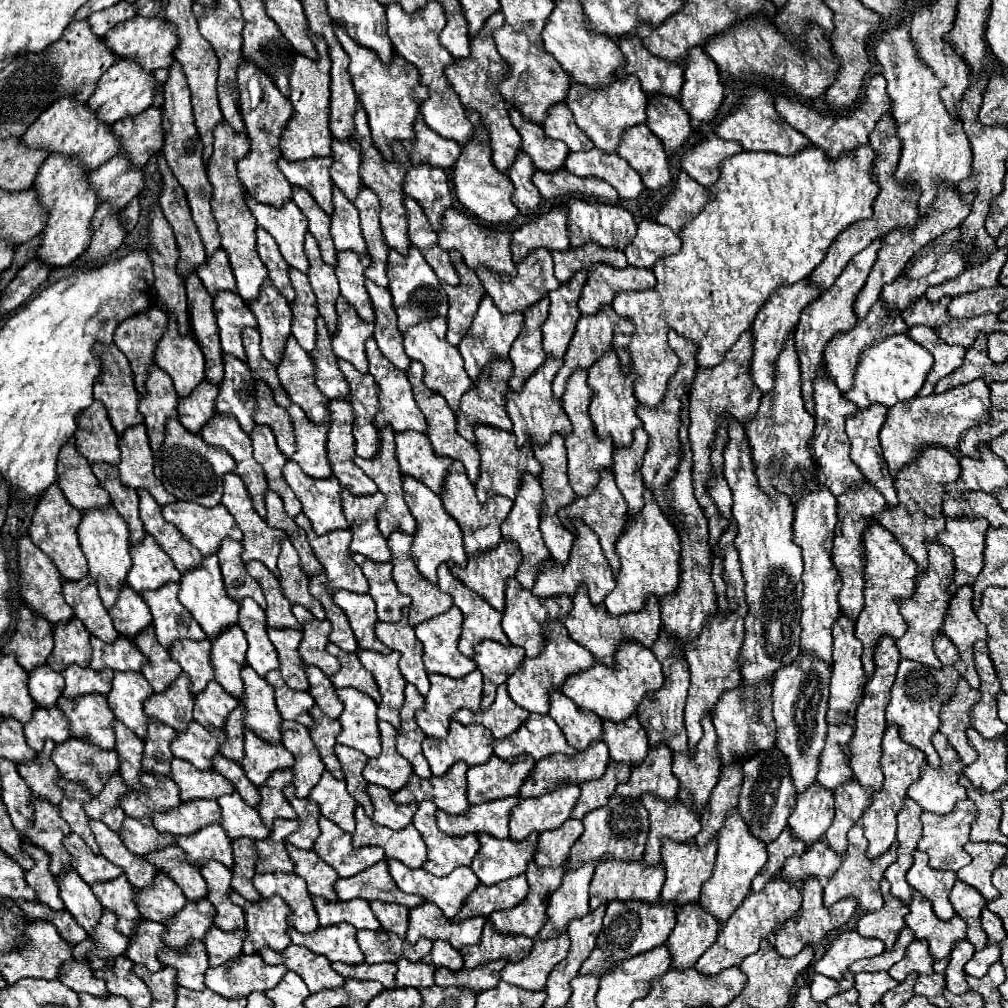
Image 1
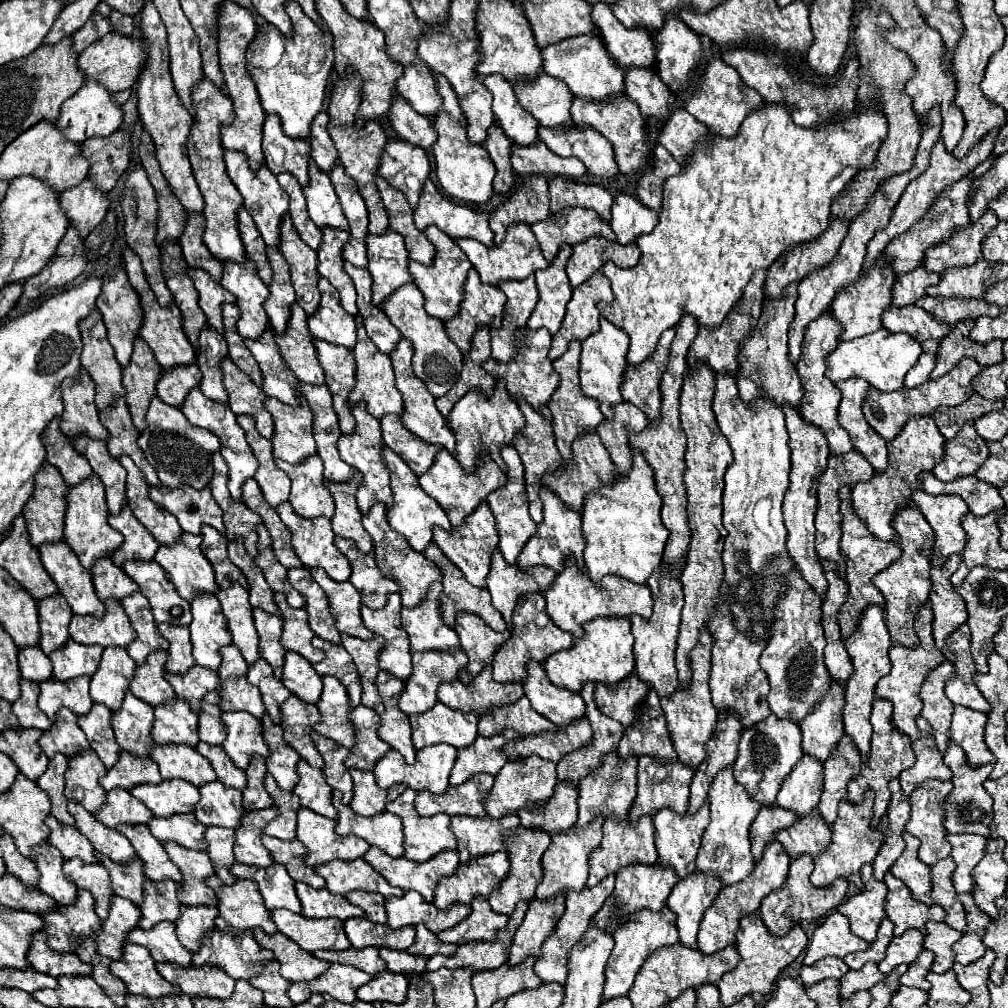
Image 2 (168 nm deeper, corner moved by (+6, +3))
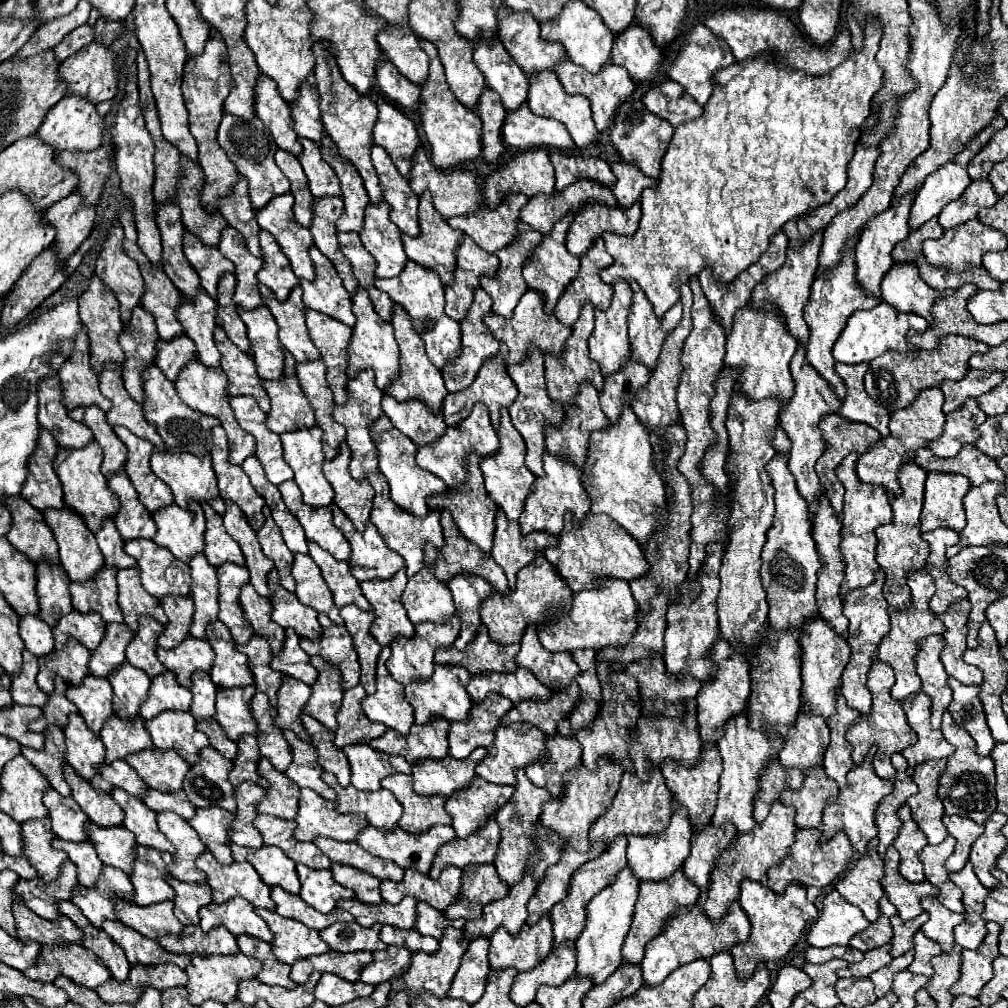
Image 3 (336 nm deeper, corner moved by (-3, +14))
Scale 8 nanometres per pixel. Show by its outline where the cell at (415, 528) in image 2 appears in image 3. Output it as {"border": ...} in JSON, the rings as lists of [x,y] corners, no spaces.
{"border":[[[382,414],[370,426],[370,436],[372,436],[372,442],[376,444],[376,450],[378,450],[378,460],[380,460],[378,470],[390,482],[390,496],[392,496],[392,500],[400,508],[404,508],[404,510],[408,510],[412,514],[426,514],[428,512],[426,498],[430,494],[434,494],[434,492],[446,492],[446,484],[440,478],[430,474],[428,470],[422,470],[416,464],[416,444],[408,436],[404,436],[398,428],[394,428],[386,414]]]}

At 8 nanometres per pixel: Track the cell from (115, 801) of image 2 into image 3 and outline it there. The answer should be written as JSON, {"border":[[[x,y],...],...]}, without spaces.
{"border":[[[116,760],[116,762],[104,762],[98,766],[98,774],[92,778],[92,786],[96,790],[102,792],[112,792],[112,788],[122,788],[126,790],[130,796],[142,798],[146,784],[142,782],[142,778],[132,770],[132,766],[128,766],[126,760]]]}

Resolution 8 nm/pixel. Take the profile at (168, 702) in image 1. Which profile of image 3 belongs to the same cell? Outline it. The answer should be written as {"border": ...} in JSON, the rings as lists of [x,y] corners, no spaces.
{"border":[[[142,614],[138,618],[138,630],[132,638],[132,642],[128,644],[126,648],[126,660],[144,670],[148,676],[156,676],[156,674],[162,674],[166,668],[162,666],[162,662],[156,658],[156,638],[158,634],[162,632],[162,624],[156,622],[154,618]]]}

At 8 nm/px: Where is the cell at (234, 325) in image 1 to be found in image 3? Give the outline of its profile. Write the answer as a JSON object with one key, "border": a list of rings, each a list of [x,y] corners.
{"border":[[[188,230],[184,232],[182,246],[184,246],[184,254],[186,254],[188,262],[200,276],[202,288],[212,298],[216,298],[216,286],[220,282],[220,276],[224,272],[234,272],[234,264],[228,258],[224,258],[216,246],[202,244],[200,238],[196,238]]]}

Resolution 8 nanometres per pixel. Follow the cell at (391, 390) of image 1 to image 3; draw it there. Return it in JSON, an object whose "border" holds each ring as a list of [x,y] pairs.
{"border":[[[362,286],[352,294],[352,312],[356,316],[356,324],[352,328],[352,338],[348,344],[348,376],[354,378],[356,372],[372,368],[376,374],[378,388],[384,390],[388,386],[388,382],[392,382],[392,378],[396,378],[398,356],[400,356],[396,340],[394,340],[392,324],[378,318],[378,314],[372,310],[372,302],[368,298],[368,292]]]}

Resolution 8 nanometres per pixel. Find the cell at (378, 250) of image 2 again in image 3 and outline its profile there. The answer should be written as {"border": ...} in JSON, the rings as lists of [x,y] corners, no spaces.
{"border":[[[384,200],[378,204],[368,202],[360,240],[376,260],[376,276],[392,278],[400,274],[400,268],[408,260],[400,236],[402,232],[388,218],[388,204]]]}

